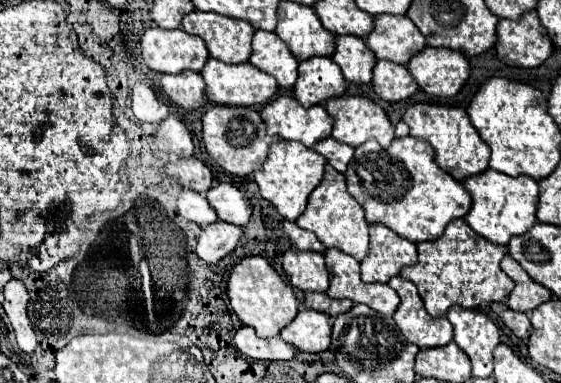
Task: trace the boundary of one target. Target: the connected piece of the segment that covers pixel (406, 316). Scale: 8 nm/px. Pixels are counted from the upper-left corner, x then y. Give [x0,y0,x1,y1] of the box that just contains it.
[389,275,453,347]

